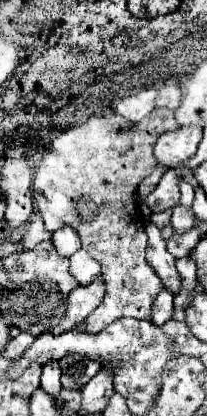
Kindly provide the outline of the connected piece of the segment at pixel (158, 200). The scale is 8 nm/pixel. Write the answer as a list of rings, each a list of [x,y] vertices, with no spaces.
[[[168,170],[160,178],[156,188],[146,196],[146,206],[152,212],[164,212],[164,210],[174,208],[180,200],[180,190],[178,190],[180,182],[182,182],[182,178],[174,170]]]

